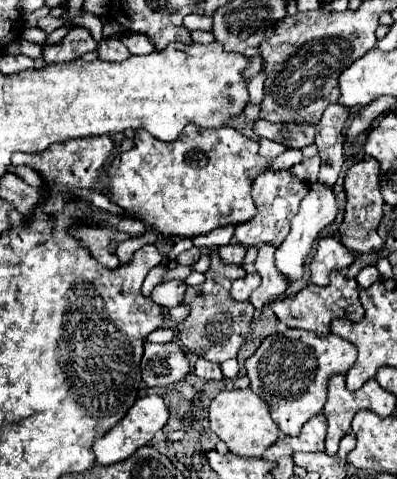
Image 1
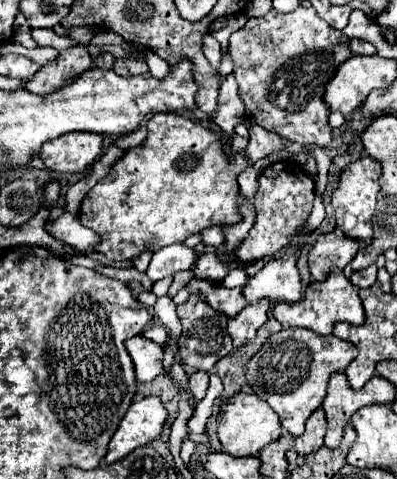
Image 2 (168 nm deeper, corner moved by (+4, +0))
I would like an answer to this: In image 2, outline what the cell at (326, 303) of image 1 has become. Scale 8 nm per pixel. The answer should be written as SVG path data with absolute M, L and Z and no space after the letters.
M333 269L327 279L321 281L321 283L313 281L307 287L305 297L301 301L297 301L297 303L277 303L273 307L273 315L281 325L305 327L305 329L311 329L319 335L329 335L333 331L333 325L339 323L339 321L345 321L345 323L356 326L365 322L365 312L357 287L339 269Z

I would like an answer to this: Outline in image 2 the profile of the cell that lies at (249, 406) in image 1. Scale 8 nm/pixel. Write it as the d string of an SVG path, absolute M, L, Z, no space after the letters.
M239 391L225 399L225 405L217 415L217 435L225 453L233 457L245 457L245 455L257 457L265 445L281 437L281 423L277 413L273 413L273 409L265 401L261 401L255 393Z

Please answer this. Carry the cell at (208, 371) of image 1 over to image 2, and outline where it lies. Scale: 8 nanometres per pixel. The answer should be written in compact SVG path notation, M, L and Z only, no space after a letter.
M195 371L191 377L189 377L189 387L191 387L191 393L197 401L201 401L205 397L205 391L207 391L207 385L209 385L209 373L207 371Z

